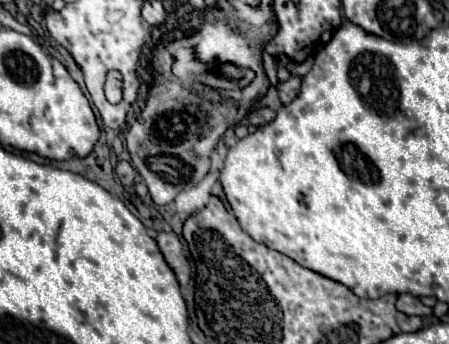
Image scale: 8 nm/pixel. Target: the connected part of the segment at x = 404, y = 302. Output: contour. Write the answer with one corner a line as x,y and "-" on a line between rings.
411,293
399,295
399,299
397,299
397,309
403,311
403,313
407,313
407,315
421,315
421,317
433,315
433,309
427,307
427,305
423,305
421,299
415,297
415,295
411,295

